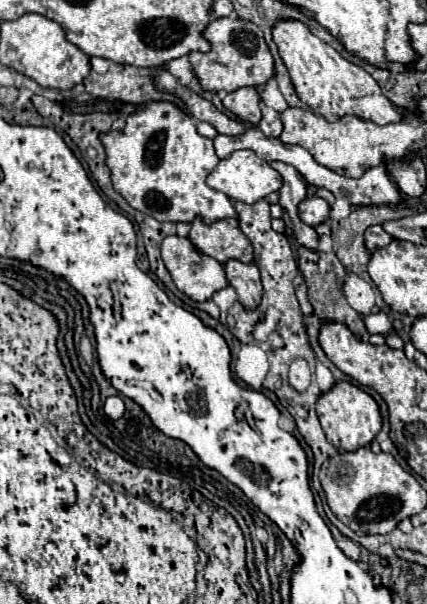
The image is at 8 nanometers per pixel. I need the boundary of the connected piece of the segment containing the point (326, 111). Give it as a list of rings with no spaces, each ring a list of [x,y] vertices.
[[[279,18],[271,32],[273,32],[273,40],[277,44],[279,56],[289,70],[297,96],[305,104],[309,104],[309,108],[315,114],[325,116],[329,122],[335,122],[345,114],[355,114],[365,120],[373,120],[375,124],[389,124],[389,122],[401,120],[401,114],[381,94],[381,88],[371,78],[371,74],[367,74],[359,66],[351,64],[335,48],[331,48],[329,44],[319,40],[309,30],[307,24],[303,24],[301,20]]]

